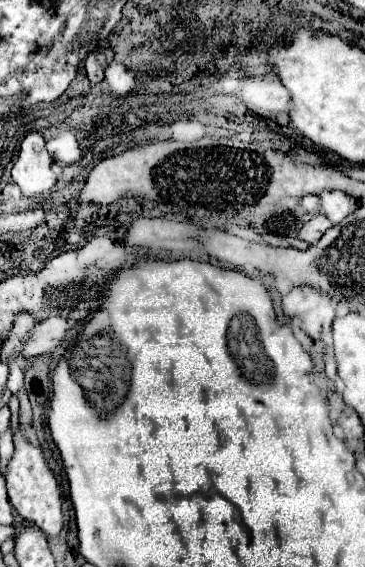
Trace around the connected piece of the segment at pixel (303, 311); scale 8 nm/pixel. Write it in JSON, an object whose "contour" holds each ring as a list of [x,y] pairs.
{"contour":[[[294,287],[282,297],[282,313],[294,321],[300,319],[298,327],[312,339],[322,339],[334,321],[334,303],[328,295],[312,287]]]}

